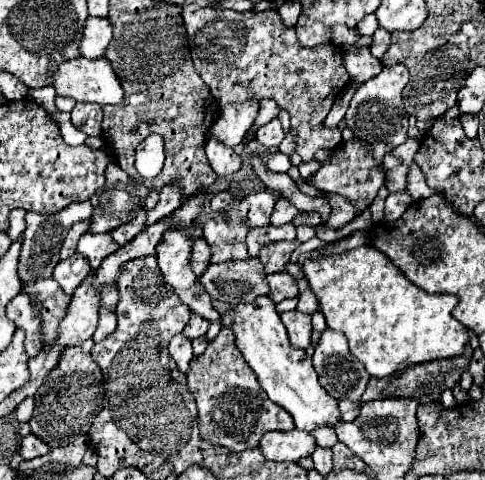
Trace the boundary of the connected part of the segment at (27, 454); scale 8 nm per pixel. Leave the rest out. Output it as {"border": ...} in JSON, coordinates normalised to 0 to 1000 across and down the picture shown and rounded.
{"border":[[[56,904],[56,908],[43,917],[39,946],[43,946],[43,954],[47,954],[47,958],[80,954],[80,950],[101,946],[101,929],[97,929],[97,925],[89,925],[72,904]]]}

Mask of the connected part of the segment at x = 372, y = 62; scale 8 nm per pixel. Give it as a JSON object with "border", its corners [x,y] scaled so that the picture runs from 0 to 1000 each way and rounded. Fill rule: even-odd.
{"border":[[[724,96],[711,104],[707,113],[707,138],[715,142],[720,158],[728,171],[736,175],[748,175],[753,167],[769,163],[773,154],[786,150],[786,129],[765,113],[761,96]]]}

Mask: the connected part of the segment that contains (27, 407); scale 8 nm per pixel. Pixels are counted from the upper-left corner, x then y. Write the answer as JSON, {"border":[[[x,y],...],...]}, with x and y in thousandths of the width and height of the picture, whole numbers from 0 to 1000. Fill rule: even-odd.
{"border":[[[68,829],[47,833],[47,838],[31,850],[35,875],[39,875],[39,879],[60,879],[60,875],[64,875],[64,863],[68,863],[68,846],[72,846],[72,833],[68,833]]]}

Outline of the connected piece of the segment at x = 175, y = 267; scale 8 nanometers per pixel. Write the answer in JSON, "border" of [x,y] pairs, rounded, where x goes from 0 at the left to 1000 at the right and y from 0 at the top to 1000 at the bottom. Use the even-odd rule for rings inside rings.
{"border":[[[348,479],[336,500],[324,508],[324,546],[328,546],[328,558],[336,567],[336,579],[340,588],[357,600],[357,608],[365,613],[365,621],[406,658],[419,658],[423,667],[431,671],[456,671],[452,667],[452,650],[443,650],[439,633],[435,633],[435,621],[427,617],[427,608],[419,604],[419,596],[406,588],[406,575],[394,567],[390,558],[390,525],[394,525],[394,500],[386,488],[377,488],[381,479]]]}

